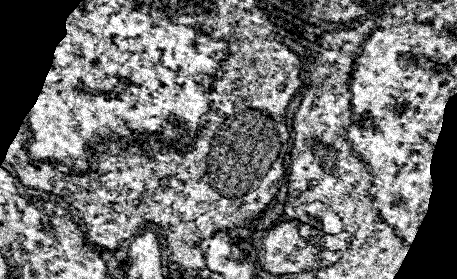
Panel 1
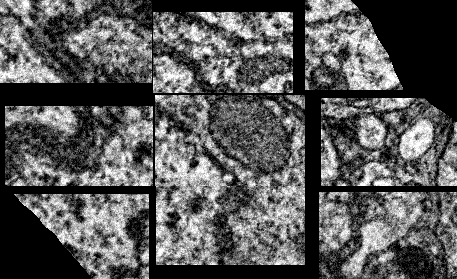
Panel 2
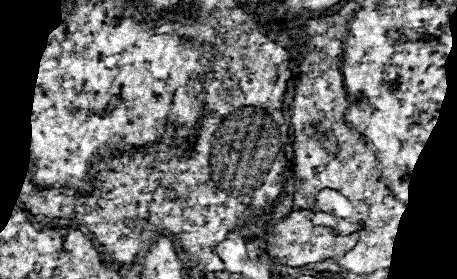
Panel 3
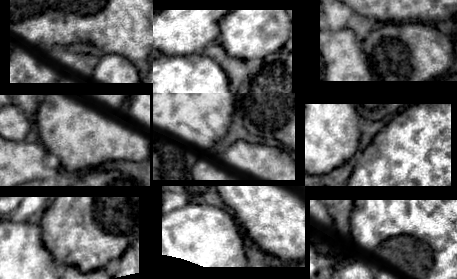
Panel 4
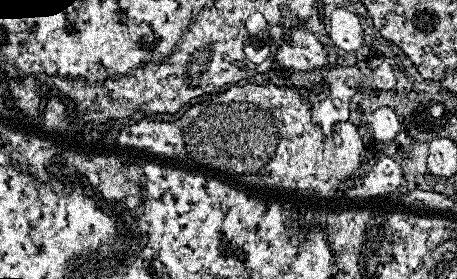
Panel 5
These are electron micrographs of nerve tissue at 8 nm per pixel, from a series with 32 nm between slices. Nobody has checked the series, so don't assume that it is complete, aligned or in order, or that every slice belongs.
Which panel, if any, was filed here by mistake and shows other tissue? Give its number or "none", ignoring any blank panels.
4

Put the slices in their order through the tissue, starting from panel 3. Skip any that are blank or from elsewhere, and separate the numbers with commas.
3, 1, 5, 2

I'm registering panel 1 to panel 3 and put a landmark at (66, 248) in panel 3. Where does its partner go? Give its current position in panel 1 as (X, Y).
(52, 223)

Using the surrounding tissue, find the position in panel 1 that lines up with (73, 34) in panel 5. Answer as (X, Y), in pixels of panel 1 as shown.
(405, 56)

